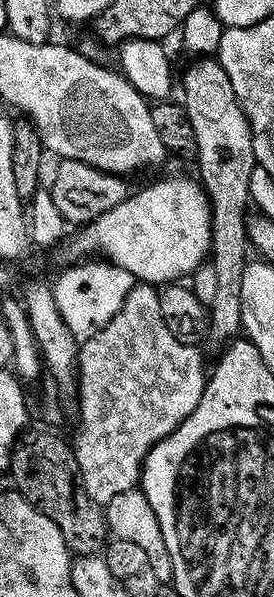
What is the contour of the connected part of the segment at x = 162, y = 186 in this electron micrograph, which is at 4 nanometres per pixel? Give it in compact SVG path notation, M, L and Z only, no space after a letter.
M167 177L164 181L155 181L152 185L145 186L140 193L132 192L117 207L86 222L80 228L83 230L79 233L79 249L83 253L91 253L87 255L106 255L112 265L129 271L136 282L159 287L164 283L178 282L182 273L191 273L203 260L208 260L211 251L212 216L210 200L198 180Z

